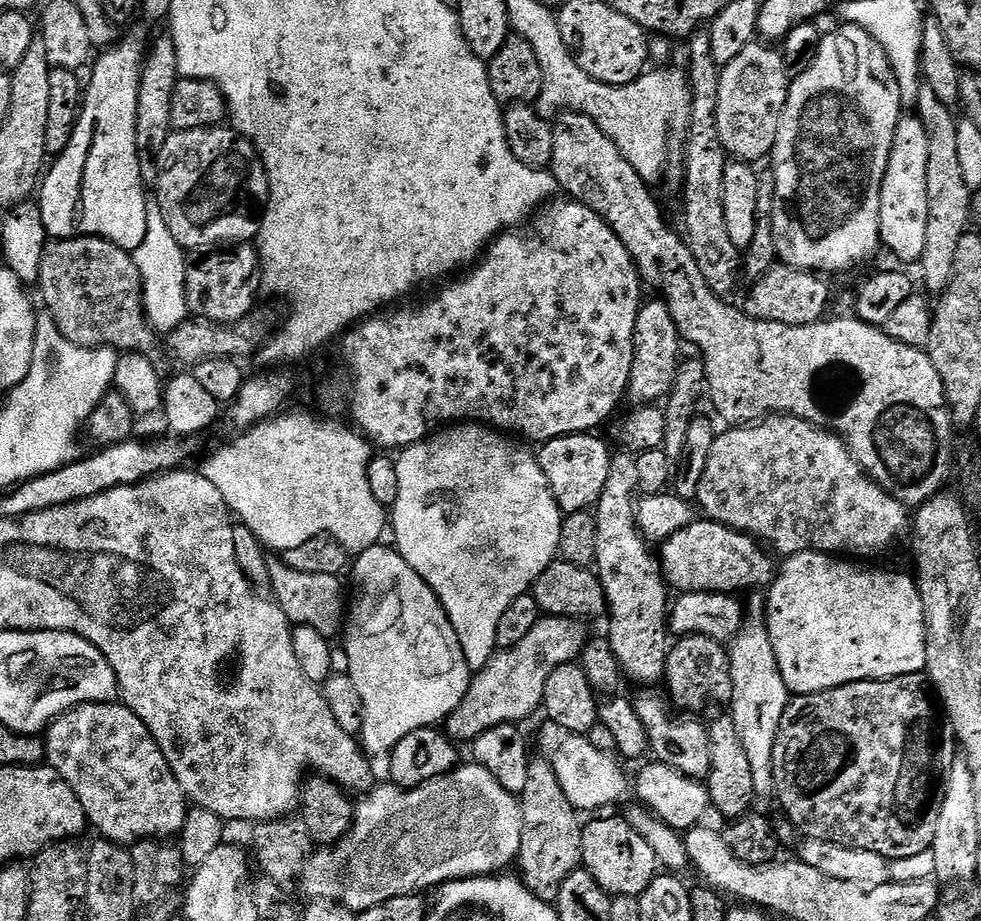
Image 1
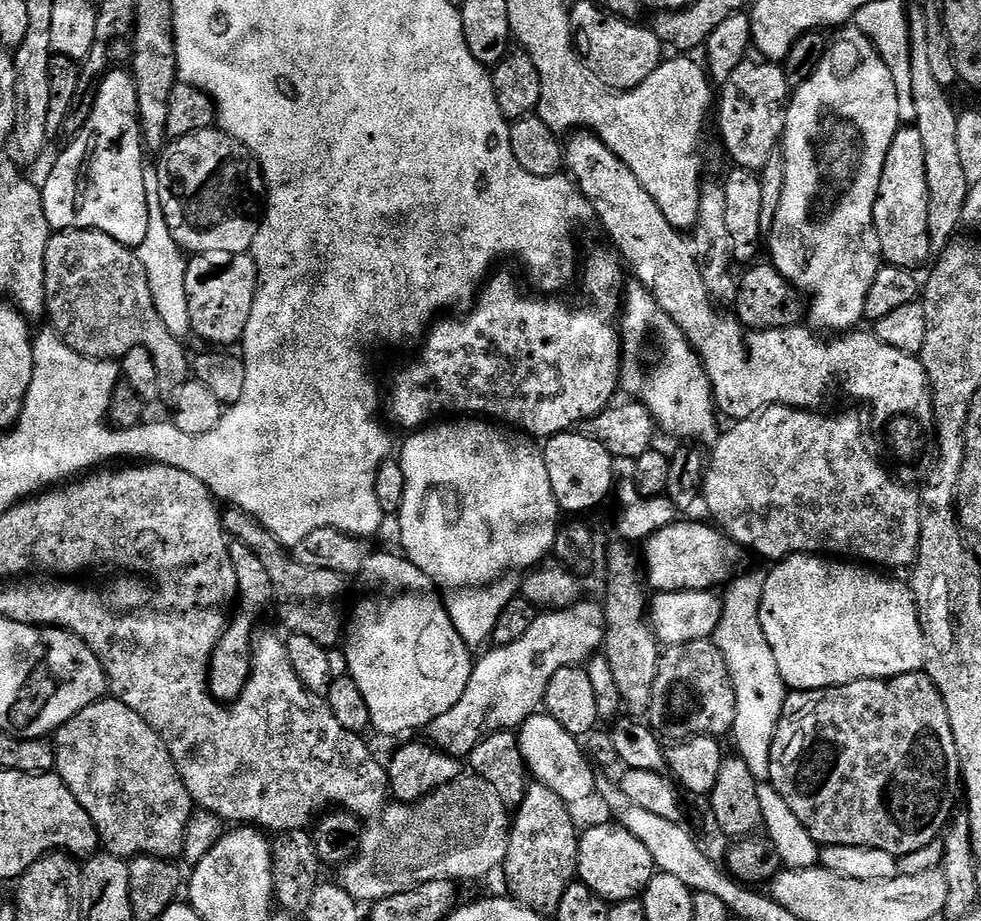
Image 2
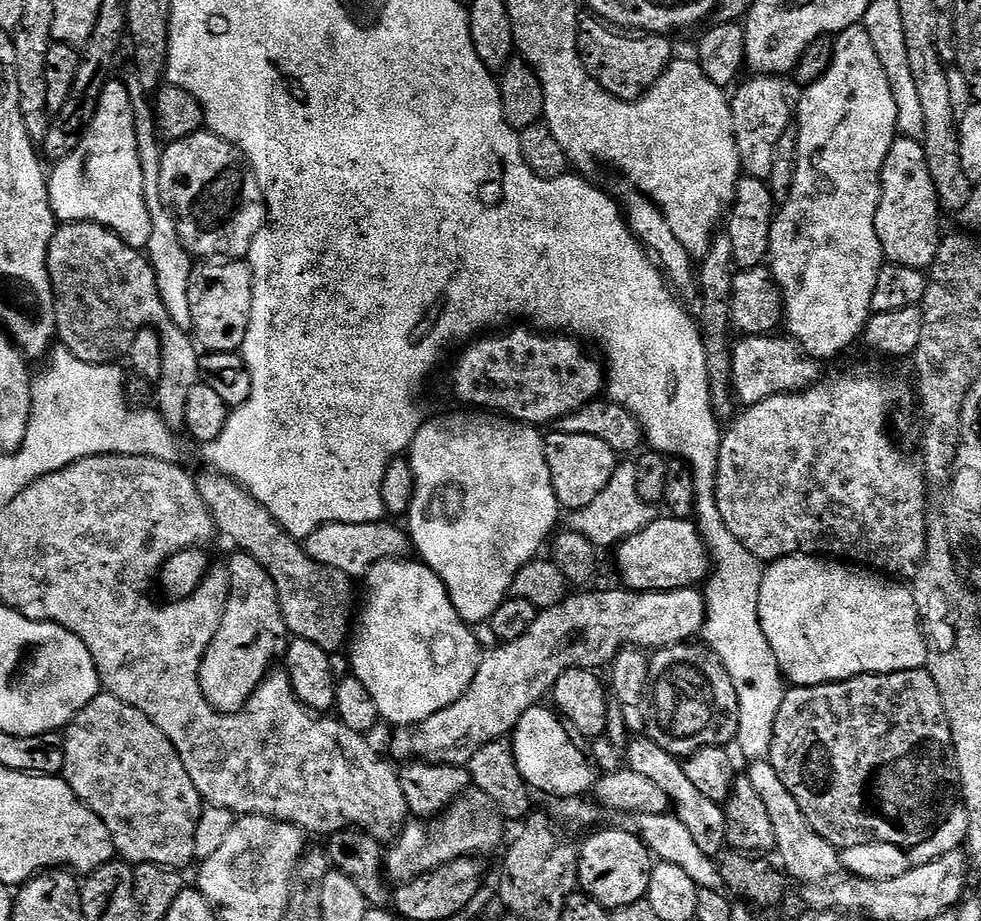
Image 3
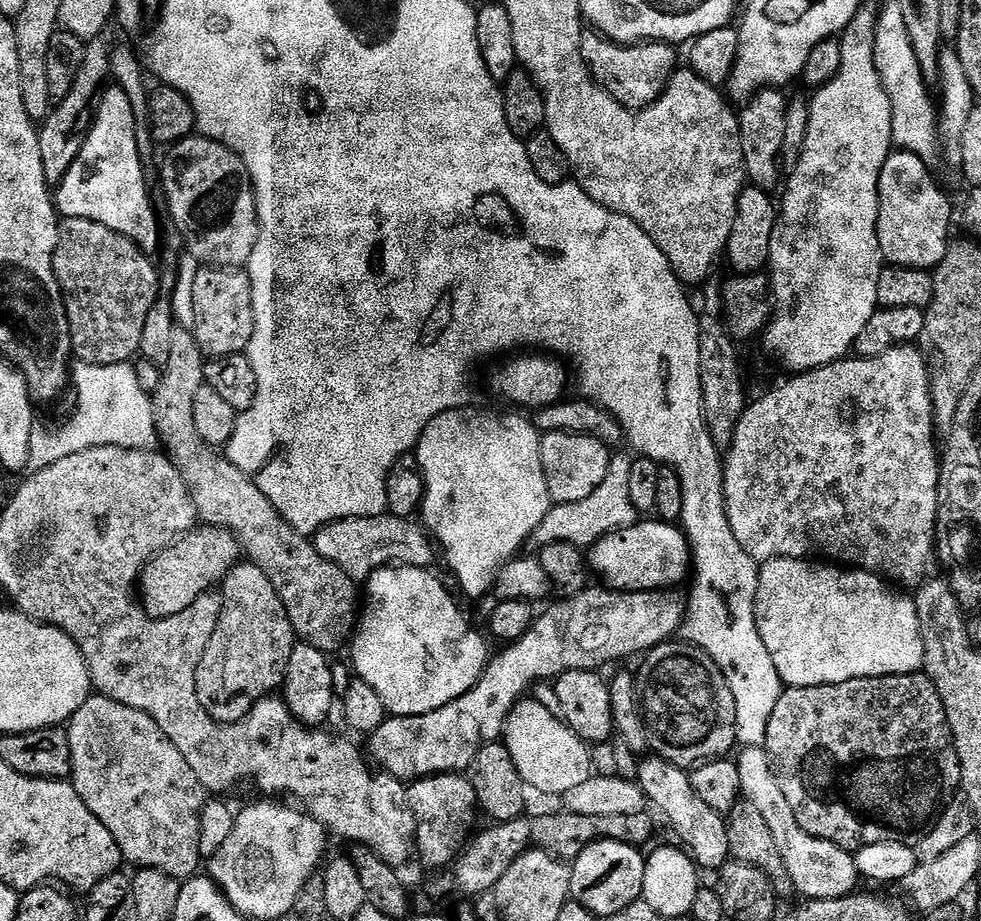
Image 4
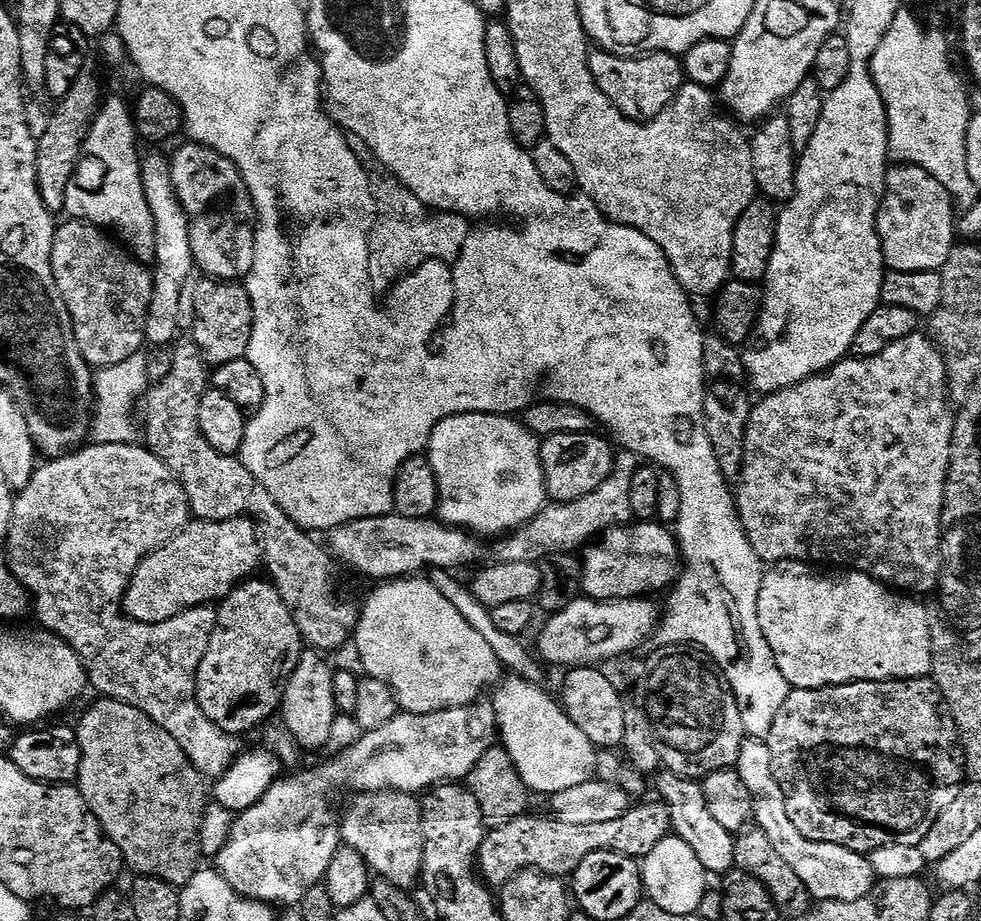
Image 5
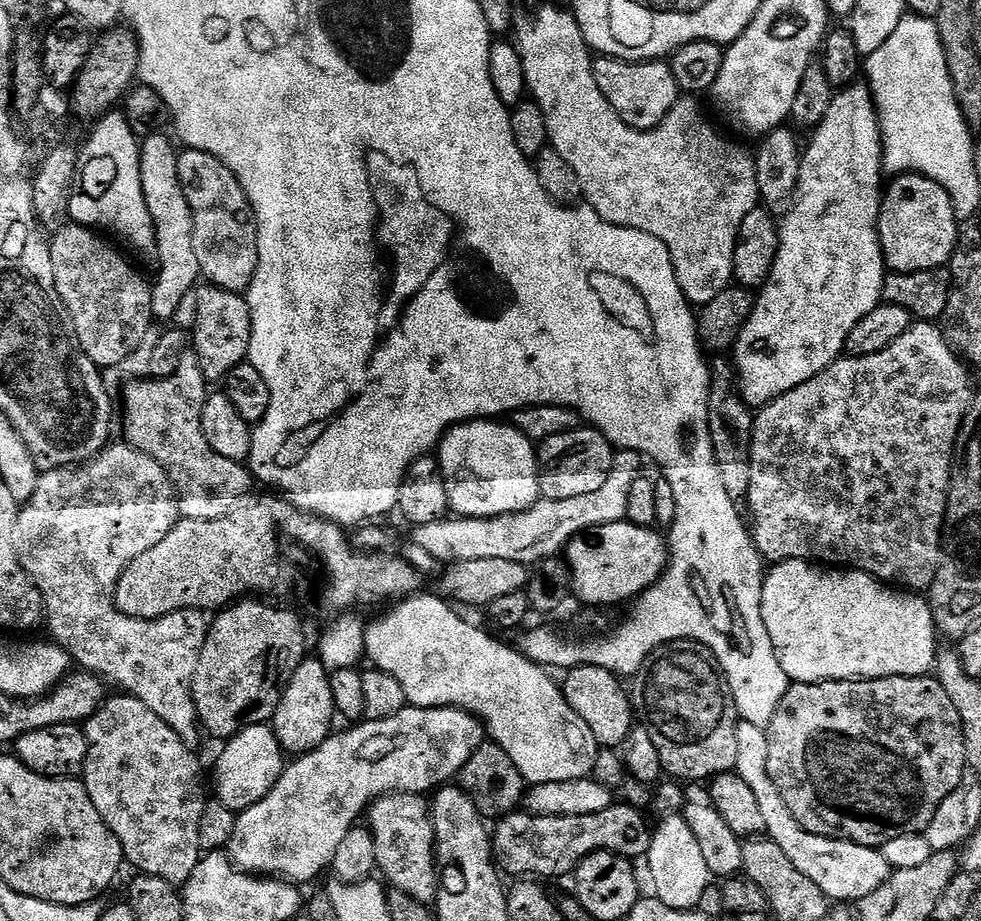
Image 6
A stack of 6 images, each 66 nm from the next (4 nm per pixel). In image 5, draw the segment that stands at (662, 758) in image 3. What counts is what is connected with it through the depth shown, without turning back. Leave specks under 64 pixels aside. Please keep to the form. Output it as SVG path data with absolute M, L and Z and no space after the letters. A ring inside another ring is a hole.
M664 770L655 777L654 788L660 791L657 792L659 799L663 800L670 810L672 832L684 839L694 850L698 862L702 862L704 871L717 878L723 878L733 871L736 868L734 862L736 836L713 817L709 807L706 806L703 787L695 780L687 780L684 776L675 776L673 772Z

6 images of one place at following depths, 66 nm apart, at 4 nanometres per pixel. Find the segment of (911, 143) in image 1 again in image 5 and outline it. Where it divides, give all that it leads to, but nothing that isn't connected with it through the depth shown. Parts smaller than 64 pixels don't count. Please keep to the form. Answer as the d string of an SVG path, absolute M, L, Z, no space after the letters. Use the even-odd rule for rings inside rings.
M897 163L889 167L884 180L884 196L876 219L878 238L882 246L885 265L893 272L939 272L946 258L950 258L958 243L958 212L952 203L952 195L926 170L913 164Z

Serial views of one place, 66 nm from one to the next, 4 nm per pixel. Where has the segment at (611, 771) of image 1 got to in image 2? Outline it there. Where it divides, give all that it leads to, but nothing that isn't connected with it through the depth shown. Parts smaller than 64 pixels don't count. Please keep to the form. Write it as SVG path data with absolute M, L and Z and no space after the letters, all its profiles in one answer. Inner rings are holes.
M547 714L531 716L525 724L520 725L518 735L529 773L539 783L550 786L550 790L554 790L554 794L558 794L567 804L581 801L595 792L597 769L588 759L581 741L571 736L553 716Z

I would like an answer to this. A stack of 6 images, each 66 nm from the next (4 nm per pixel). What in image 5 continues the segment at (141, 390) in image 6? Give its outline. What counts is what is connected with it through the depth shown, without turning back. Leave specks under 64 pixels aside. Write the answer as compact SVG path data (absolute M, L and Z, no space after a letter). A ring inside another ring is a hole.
M190 338L181 339L171 353L172 372L153 383L142 397L143 443L176 475L186 490L188 507L195 519L251 519L260 538L263 567L266 572L268 568L271 584L278 594L282 594L282 602L286 602L292 611L305 645L321 654L338 651L347 640L349 643L355 637L360 608L336 593L337 565L329 549L321 541L320 545L313 533L299 528L285 514L282 506L270 498L270 490L266 490L266 486L246 470L239 458L214 450L214 446L202 438L198 409L202 394L210 387L209 369L200 357L198 346Z

